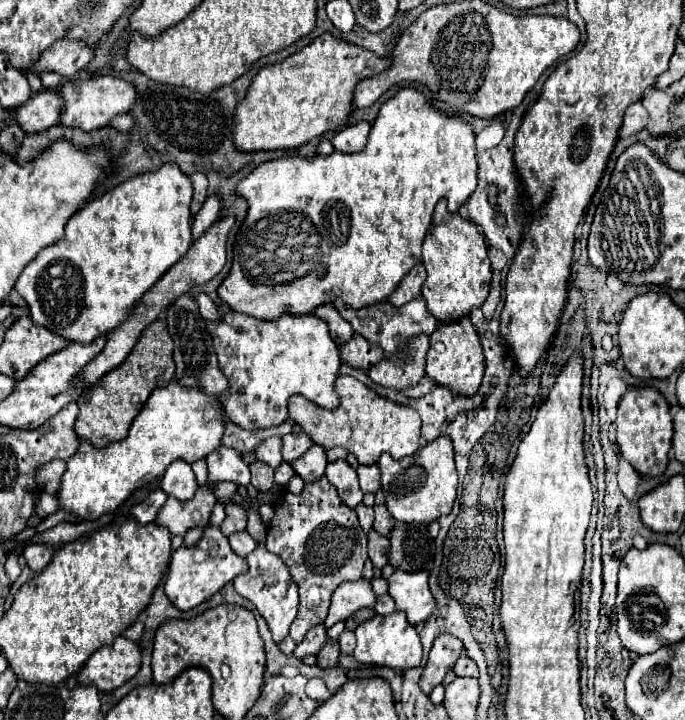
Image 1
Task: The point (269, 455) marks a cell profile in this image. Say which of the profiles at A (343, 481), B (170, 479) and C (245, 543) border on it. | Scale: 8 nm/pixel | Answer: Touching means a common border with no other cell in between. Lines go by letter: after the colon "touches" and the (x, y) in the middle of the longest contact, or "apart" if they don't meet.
A: apart
B: apart
C: apart

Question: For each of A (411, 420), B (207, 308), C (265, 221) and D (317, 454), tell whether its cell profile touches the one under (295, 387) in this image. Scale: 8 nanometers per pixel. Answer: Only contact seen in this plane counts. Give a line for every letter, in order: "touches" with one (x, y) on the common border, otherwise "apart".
A: touches (315, 402)
B: touches (215, 321)
C: touches (271, 318)
D: apart

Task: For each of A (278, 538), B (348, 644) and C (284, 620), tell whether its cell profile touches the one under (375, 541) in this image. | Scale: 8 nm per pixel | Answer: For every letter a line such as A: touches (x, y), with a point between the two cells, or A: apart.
A: touches (367, 545)
B: apart
C: apart

